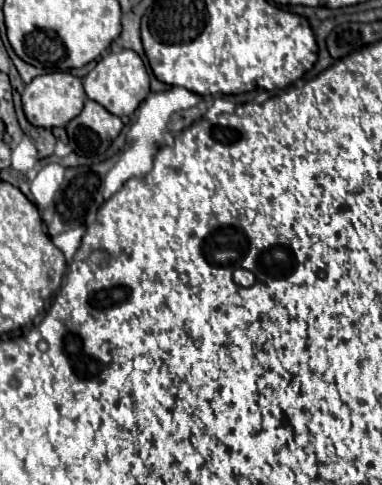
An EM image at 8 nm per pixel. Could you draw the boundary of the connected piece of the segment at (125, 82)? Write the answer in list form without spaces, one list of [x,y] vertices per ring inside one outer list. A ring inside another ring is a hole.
[[[123,49],[119,53],[107,53],[93,71],[87,73],[87,77],[83,79],[83,87],[89,99],[97,101],[99,105],[105,105],[105,109],[109,109],[109,113],[117,113],[121,115],[131,115],[139,101],[147,97],[149,93],[149,73],[145,69],[145,63],[141,61],[141,57],[131,51],[131,49]]]

